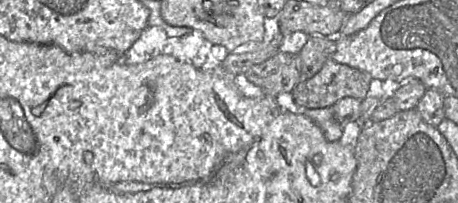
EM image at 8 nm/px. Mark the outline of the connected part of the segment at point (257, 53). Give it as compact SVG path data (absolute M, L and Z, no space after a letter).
M266 18L263 41L239 46L224 59L221 68L232 76L244 76L248 68L263 63L278 52L284 36L278 26L277 18Z

